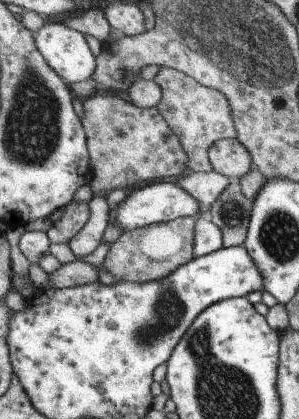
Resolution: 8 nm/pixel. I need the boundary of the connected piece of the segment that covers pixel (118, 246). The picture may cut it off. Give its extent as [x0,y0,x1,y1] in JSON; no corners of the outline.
[104,217,197,283]

